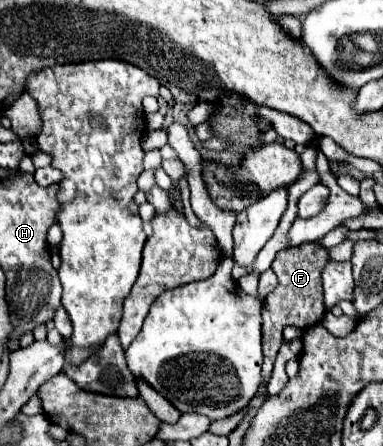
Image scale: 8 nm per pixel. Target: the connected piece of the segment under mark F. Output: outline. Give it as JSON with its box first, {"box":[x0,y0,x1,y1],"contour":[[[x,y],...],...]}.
{"box":[263,243,327,379],"contour":[[[307,243],[299,245],[295,249],[281,251],[271,269],[279,277],[279,285],[275,291],[271,291],[263,303],[263,307],[275,307],[275,309],[263,309],[263,379],[271,377],[275,357],[281,347],[281,331],[287,325],[295,327],[311,327],[321,323],[325,315],[323,307],[323,285],[321,285],[321,269],[327,265],[327,249],[323,249],[319,243]]]}

